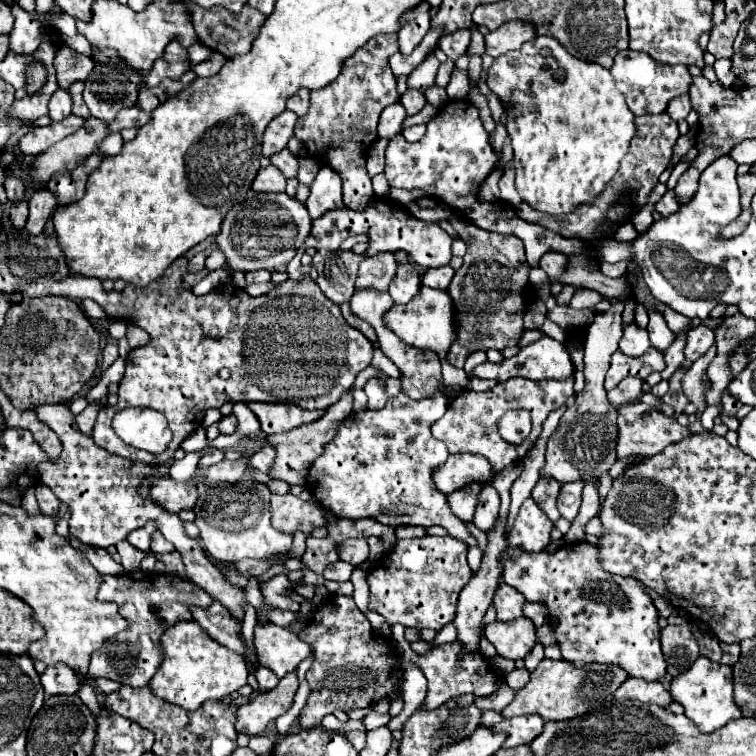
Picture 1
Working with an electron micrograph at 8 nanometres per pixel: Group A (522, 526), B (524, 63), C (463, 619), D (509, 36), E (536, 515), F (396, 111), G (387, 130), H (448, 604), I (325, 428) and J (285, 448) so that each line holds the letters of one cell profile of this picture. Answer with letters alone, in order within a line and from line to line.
A E
B
C
D
F G
H
I J

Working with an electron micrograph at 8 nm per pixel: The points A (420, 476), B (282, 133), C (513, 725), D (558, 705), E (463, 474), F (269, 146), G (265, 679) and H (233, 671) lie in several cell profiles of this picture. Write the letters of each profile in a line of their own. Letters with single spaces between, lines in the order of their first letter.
A
B F
C
D
E
G
H

